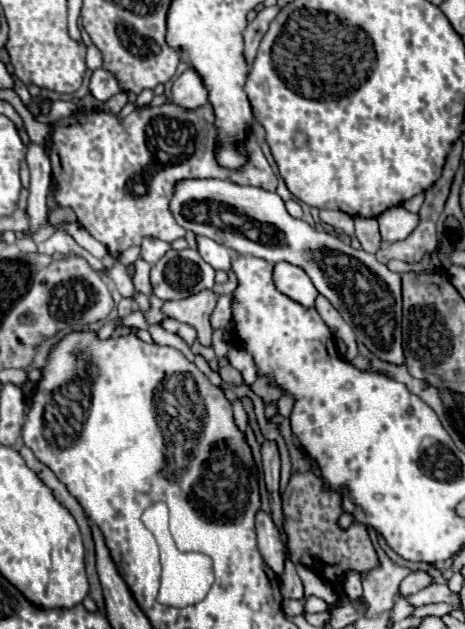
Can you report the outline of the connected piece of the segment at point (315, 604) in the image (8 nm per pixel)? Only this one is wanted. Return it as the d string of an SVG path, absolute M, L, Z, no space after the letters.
M308 597L306 599L306 607L304 607L306 613L322 613L326 609L328 609L328 603L324 599L320 599L320 597Z

